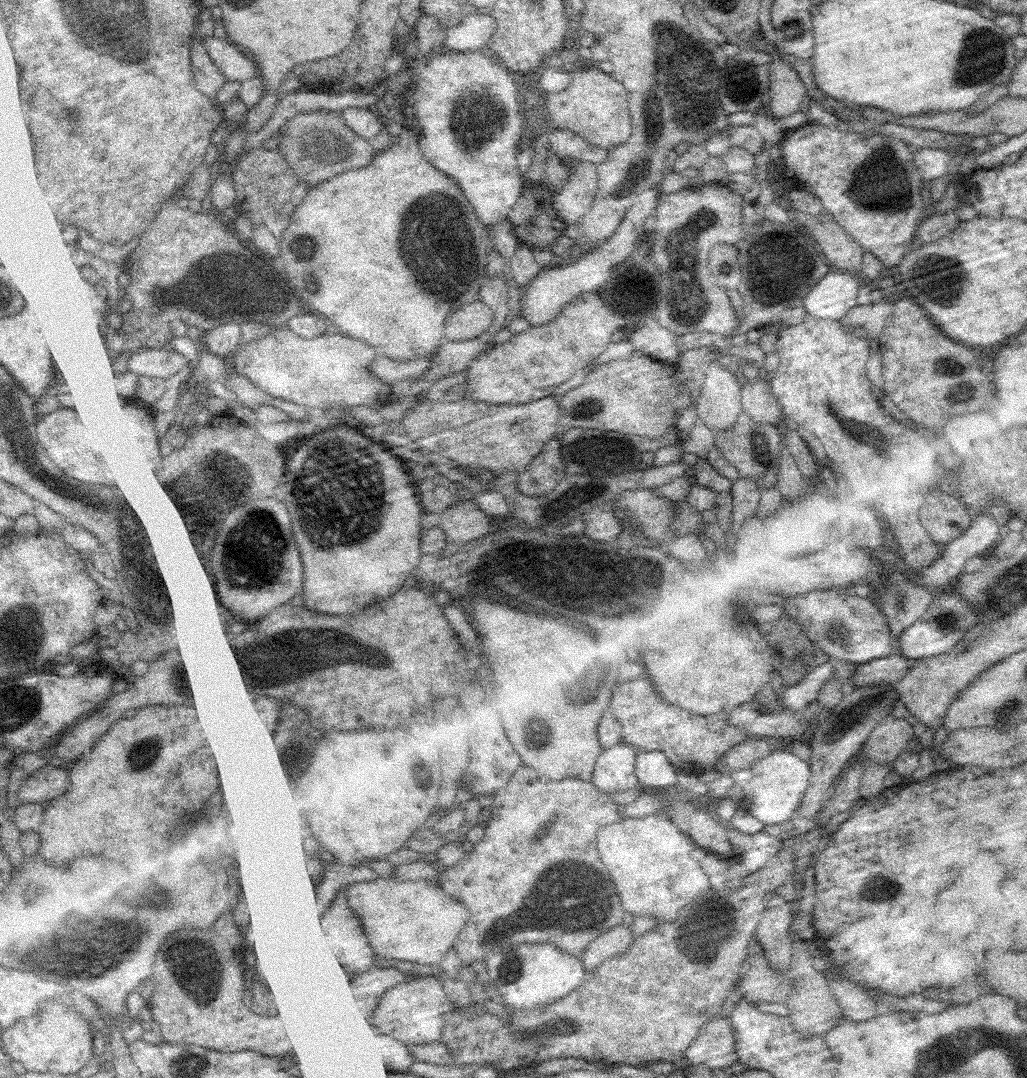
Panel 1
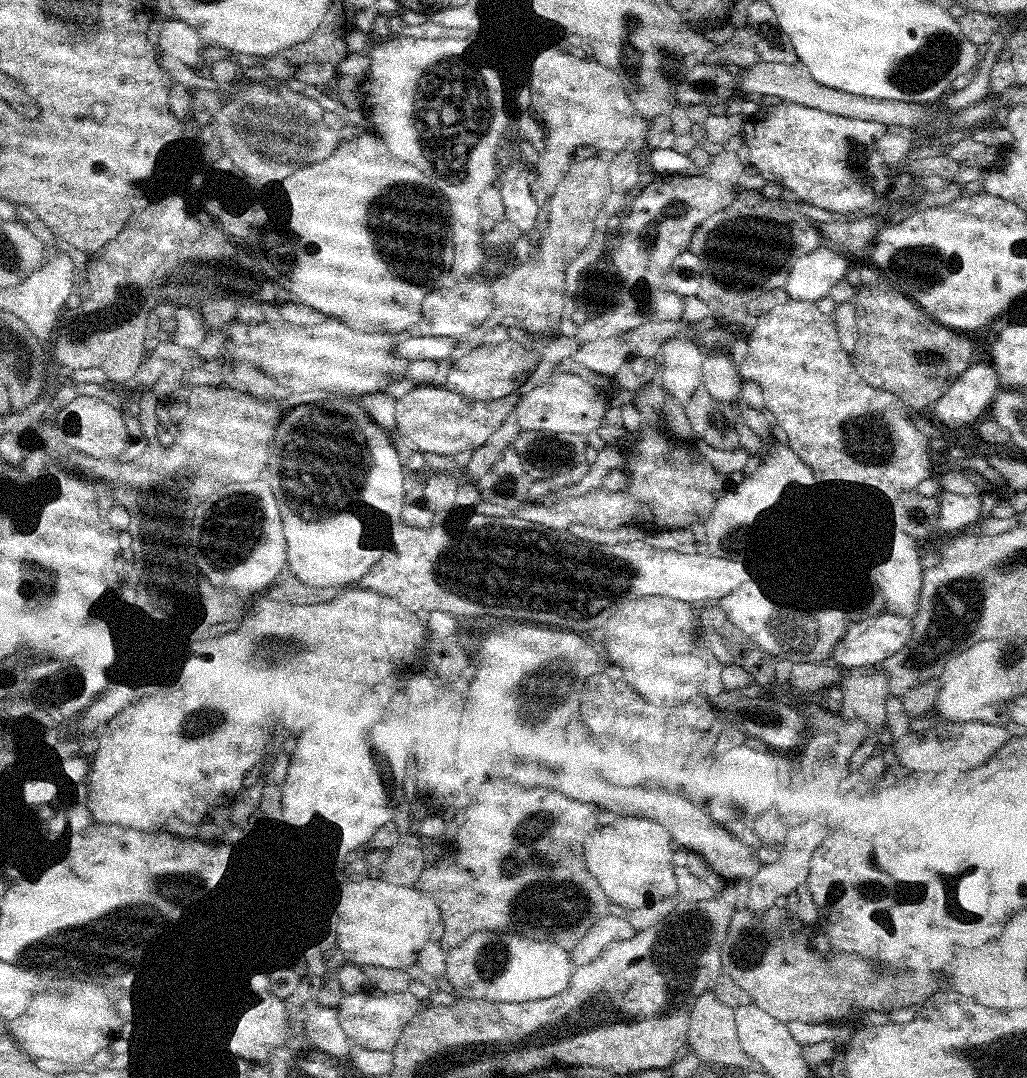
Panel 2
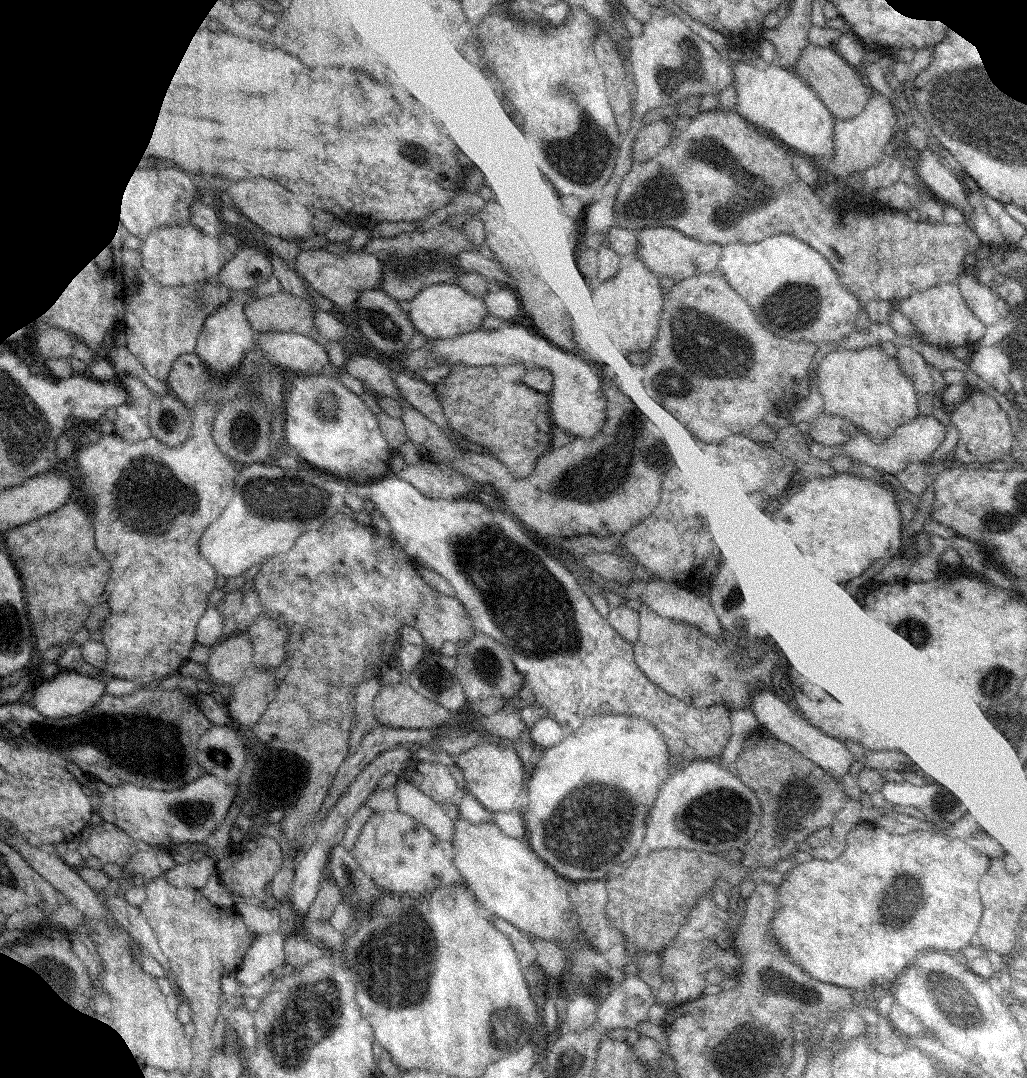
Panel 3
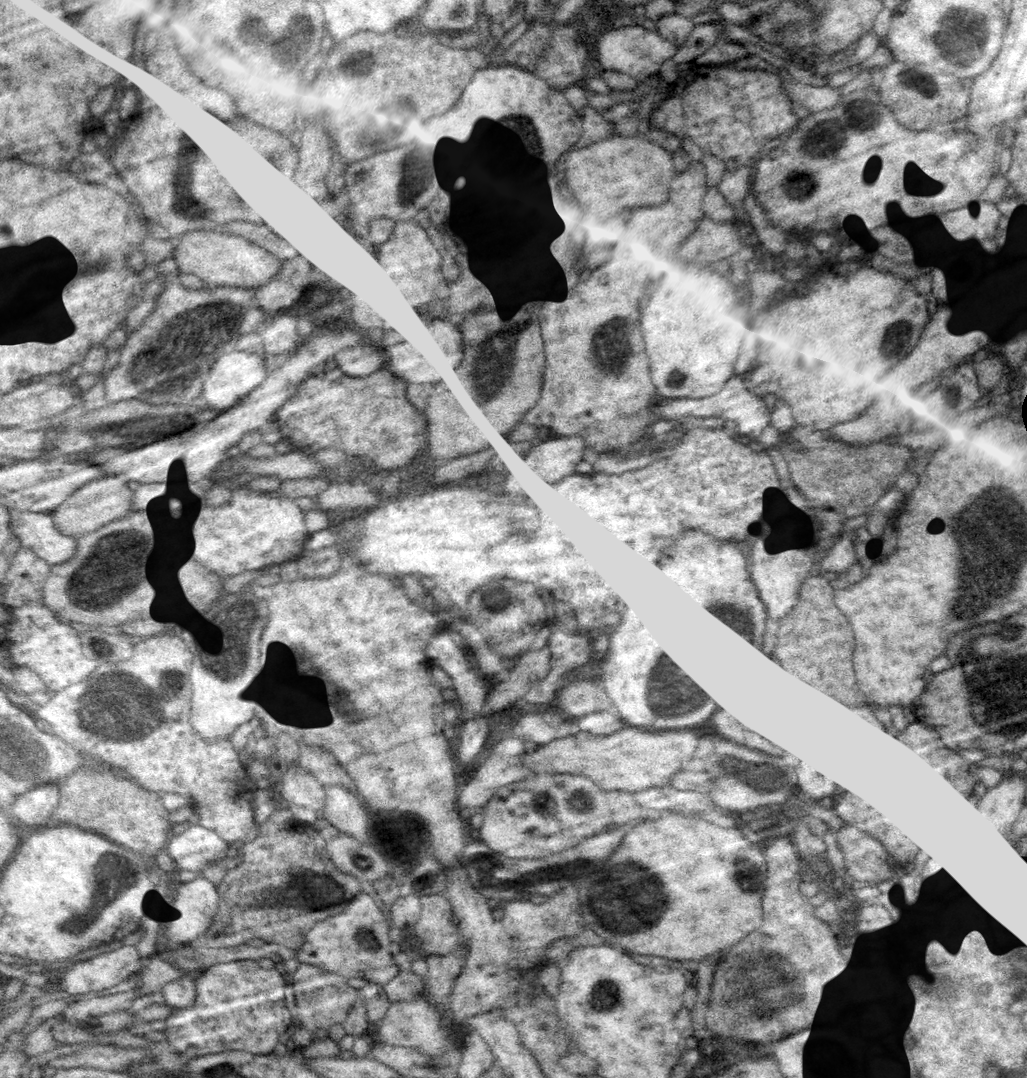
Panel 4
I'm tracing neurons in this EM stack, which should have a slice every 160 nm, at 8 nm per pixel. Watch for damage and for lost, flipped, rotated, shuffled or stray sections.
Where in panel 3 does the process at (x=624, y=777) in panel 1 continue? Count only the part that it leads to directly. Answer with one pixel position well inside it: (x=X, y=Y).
(x=578, y=406)

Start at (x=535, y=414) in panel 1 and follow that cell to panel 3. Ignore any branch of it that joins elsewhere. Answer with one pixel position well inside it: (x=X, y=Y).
(x=495, y=775)

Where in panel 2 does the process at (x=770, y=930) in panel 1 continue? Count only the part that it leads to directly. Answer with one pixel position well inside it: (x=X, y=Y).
(x=793, y=869)

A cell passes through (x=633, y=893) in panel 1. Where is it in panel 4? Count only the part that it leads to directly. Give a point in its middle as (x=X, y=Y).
(x=407, y=272)

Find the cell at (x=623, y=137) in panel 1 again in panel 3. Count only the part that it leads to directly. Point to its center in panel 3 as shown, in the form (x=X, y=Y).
(x=201, y=941)

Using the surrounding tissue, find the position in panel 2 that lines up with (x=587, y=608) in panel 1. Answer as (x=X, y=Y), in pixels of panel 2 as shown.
(x=558, y=609)

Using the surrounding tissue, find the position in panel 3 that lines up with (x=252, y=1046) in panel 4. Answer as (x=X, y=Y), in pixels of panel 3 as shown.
(x=16, y=846)

